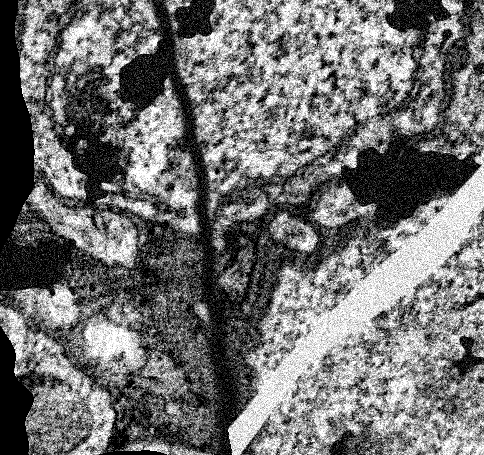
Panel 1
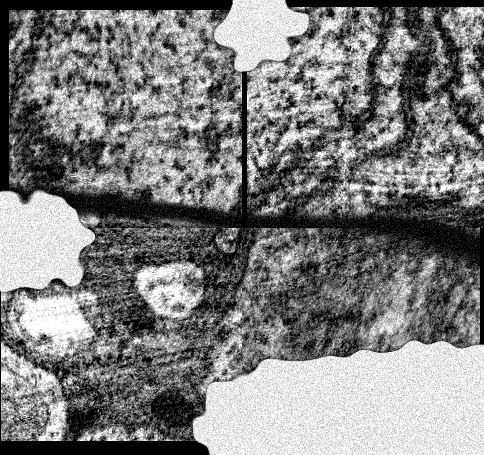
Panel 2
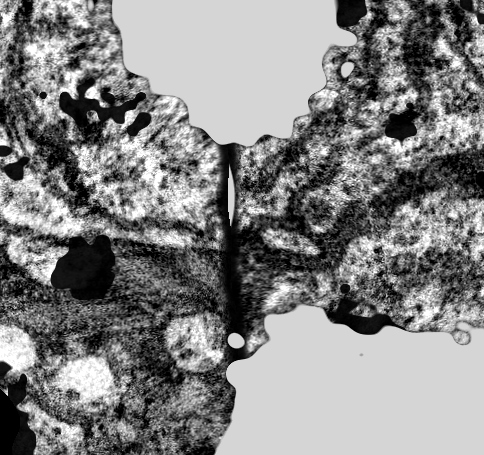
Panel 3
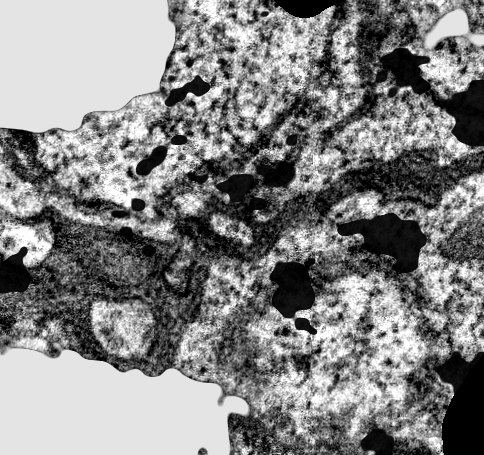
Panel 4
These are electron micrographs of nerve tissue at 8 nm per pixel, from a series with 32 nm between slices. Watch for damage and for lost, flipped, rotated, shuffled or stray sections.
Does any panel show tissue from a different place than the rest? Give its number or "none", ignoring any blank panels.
none

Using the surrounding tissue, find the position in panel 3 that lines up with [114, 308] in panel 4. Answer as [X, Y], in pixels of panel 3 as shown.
[187, 320]

